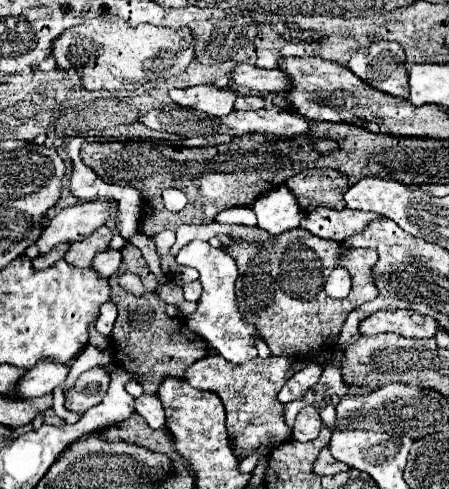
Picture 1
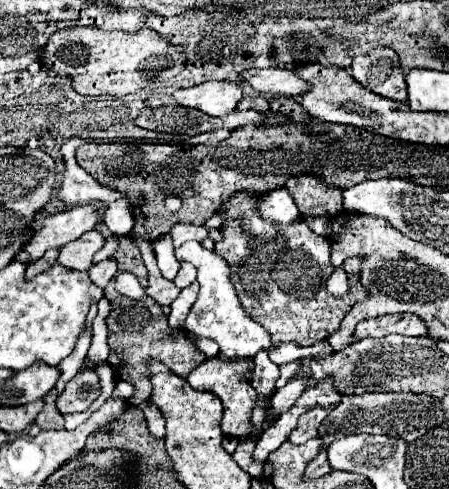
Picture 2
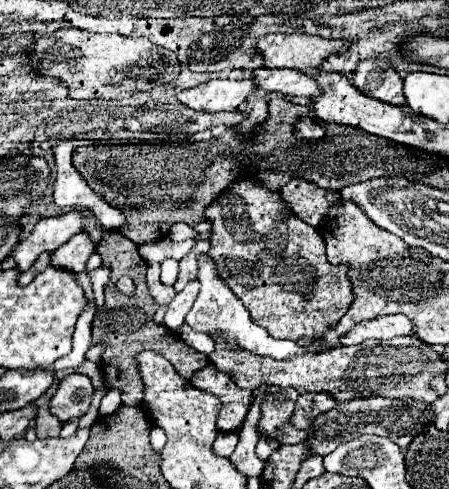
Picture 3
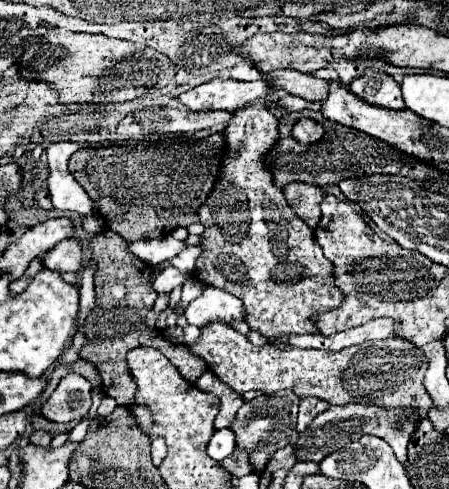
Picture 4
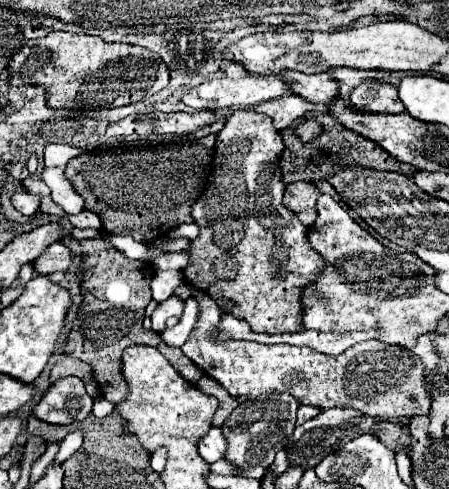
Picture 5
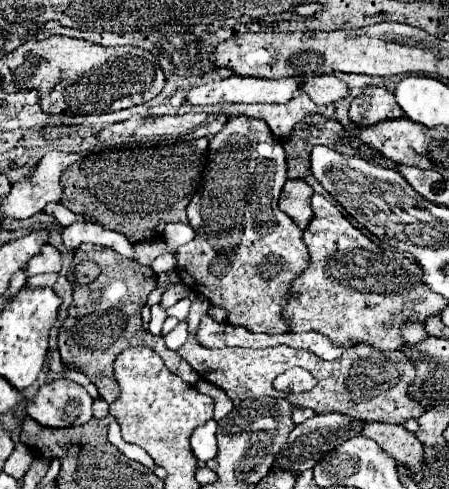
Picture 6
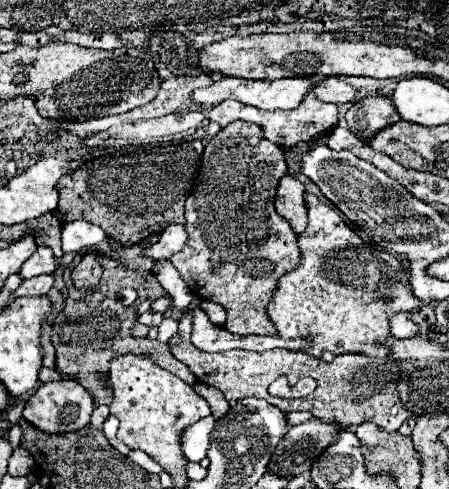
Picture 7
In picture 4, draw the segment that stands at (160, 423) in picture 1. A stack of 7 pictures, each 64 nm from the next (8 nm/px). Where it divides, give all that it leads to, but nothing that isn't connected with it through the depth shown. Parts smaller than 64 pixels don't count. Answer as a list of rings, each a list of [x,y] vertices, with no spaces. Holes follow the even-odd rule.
[[[152,440],[152,462],[156,466],[160,466],[164,458],[166,458],[166,444],[164,444],[164,440]]]

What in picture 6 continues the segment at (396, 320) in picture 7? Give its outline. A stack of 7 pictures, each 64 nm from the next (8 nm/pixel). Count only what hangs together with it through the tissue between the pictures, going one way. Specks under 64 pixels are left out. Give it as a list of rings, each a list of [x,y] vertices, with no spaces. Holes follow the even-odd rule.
[[[404,322],[400,334],[402,334],[402,340],[408,340],[408,344],[412,346],[416,346],[418,340],[426,340],[426,332],[424,328],[420,328],[418,322]]]

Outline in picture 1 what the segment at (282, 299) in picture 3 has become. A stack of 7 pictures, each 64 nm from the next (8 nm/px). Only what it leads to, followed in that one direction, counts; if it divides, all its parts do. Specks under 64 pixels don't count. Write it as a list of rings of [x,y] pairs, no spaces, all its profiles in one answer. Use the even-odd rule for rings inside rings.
[[[304,228],[280,232],[264,244],[242,238],[234,240],[234,246],[222,246],[222,250],[230,254],[238,266],[236,300],[240,312],[244,320],[256,324],[274,356],[292,352],[294,358],[304,358],[312,348],[334,348],[348,312],[376,298],[376,286],[372,284],[376,250],[352,248],[340,258],[340,242],[322,240]],[[338,264],[352,276],[352,292],[342,300],[334,300],[324,292],[324,282]]]

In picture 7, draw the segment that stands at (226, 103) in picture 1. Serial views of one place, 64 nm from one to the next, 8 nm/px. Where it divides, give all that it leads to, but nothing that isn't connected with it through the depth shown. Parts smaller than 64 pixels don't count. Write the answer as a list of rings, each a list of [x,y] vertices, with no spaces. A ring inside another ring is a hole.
[[[222,78],[206,88],[194,90],[192,96],[198,104],[204,104],[204,106],[216,106],[224,100],[238,100],[242,104],[248,104],[248,106],[254,106],[260,110],[294,110],[300,106],[304,96],[314,88],[314,84],[316,84],[316,80],[310,80],[310,78],[280,78],[280,80],[272,80],[272,82]]]

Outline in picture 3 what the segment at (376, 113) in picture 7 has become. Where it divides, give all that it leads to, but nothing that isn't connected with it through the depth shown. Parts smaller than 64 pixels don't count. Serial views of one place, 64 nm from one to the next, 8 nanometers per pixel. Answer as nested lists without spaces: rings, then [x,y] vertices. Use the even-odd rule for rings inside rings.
[[[362,60],[352,76],[352,84],[366,96],[386,104],[406,104],[402,94],[402,78],[388,60]]]

